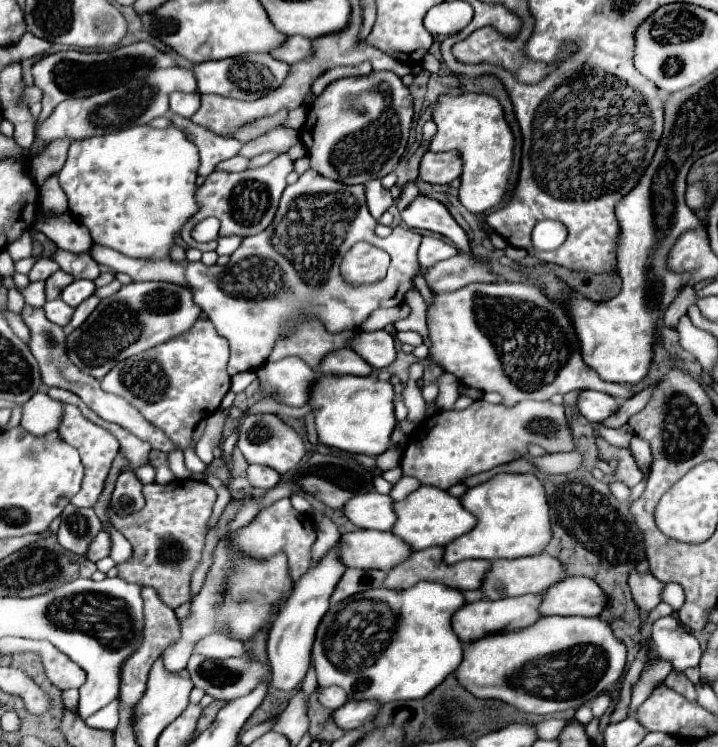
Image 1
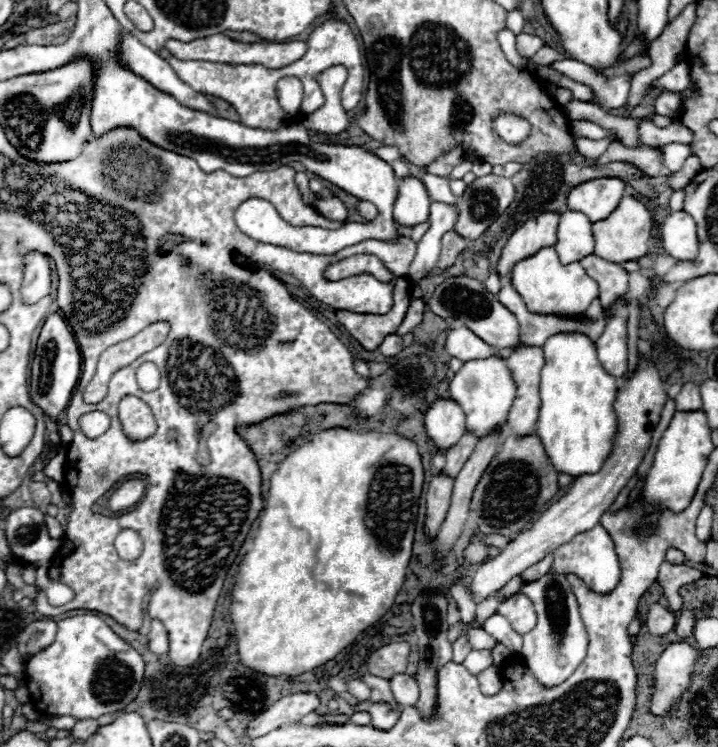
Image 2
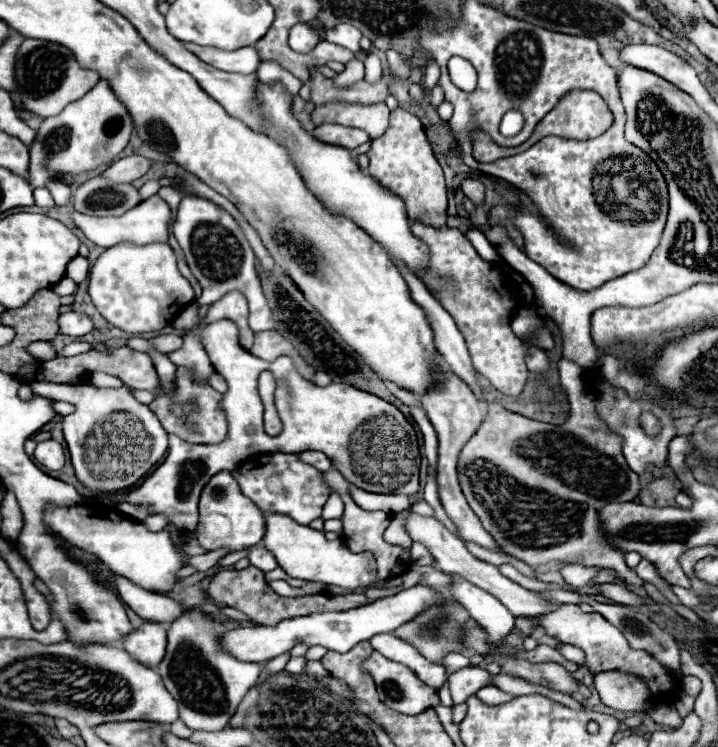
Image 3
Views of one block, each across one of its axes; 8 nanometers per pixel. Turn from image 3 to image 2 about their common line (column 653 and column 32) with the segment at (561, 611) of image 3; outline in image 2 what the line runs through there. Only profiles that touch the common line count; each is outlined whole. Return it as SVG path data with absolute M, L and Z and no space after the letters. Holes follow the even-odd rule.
M82 614L60 620L56 640L48 648L40 650L30 660L26 660L24 668L26 682L34 700L32 704L36 710L52 716L74 716L76 720L100 718L102 714L114 714L122 710L126 704L134 700L144 680L142 654L134 650L130 644L126 644L116 632L112 632L112 628L96 614Z

